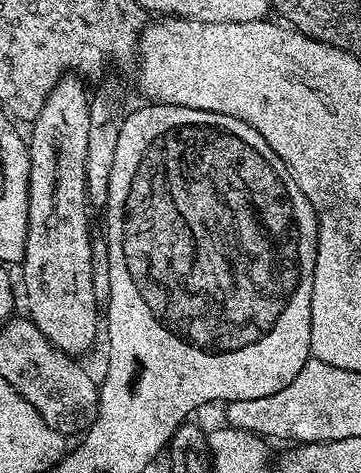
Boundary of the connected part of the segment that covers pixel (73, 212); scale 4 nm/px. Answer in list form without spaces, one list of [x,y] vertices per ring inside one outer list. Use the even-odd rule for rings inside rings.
[[[66,75],[51,87],[51,93],[47,95],[47,101],[43,103],[43,111],[39,111],[37,118],[32,121],[31,129],[33,134],[28,134],[27,148],[29,150],[29,218],[27,219],[27,247],[25,248],[25,258],[19,262],[21,269],[21,281],[25,284],[25,305],[29,308],[27,312],[28,320],[43,331],[43,335],[59,351],[69,354],[70,357],[77,359],[93,345],[93,340],[99,337],[99,310],[95,307],[95,295],[91,288],[91,243],[89,238],[89,213],[85,199],[85,168],[87,167],[87,119],[89,118],[89,98],[90,90],[85,90],[86,82],[77,75]]]

